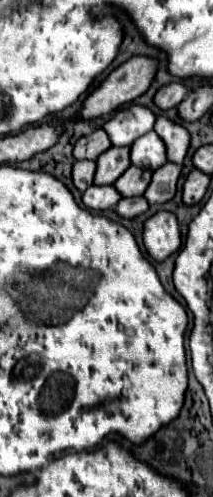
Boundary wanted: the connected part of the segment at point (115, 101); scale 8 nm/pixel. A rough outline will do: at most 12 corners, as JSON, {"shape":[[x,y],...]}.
{"shape":[[135,55],[85,101],[95,119],[141,97],[159,61]]}

